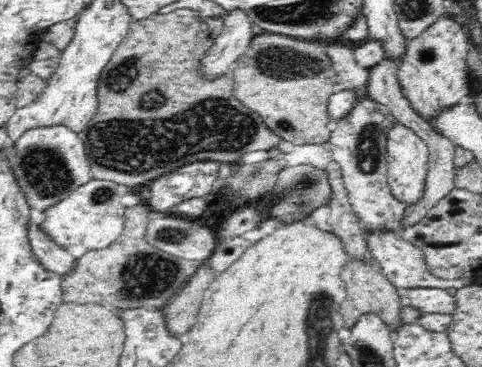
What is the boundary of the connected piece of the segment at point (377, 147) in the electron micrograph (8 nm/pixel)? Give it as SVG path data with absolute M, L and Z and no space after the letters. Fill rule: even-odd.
M338 40L322 42L322 44L332 61L332 68L337 72L337 84L346 84L346 89L355 90L356 97L356 102L350 112L333 123L330 138L323 147L330 152L332 159L340 164L351 208L358 216L363 230L402 232L404 228L401 220L408 204L394 198L387 179L386 140L388 140L388 135L386 134L389 128L386 126L386 116L389 113L388 107L377 103L369 96L367 89L369 69L358 66L352 49L342 45Z

